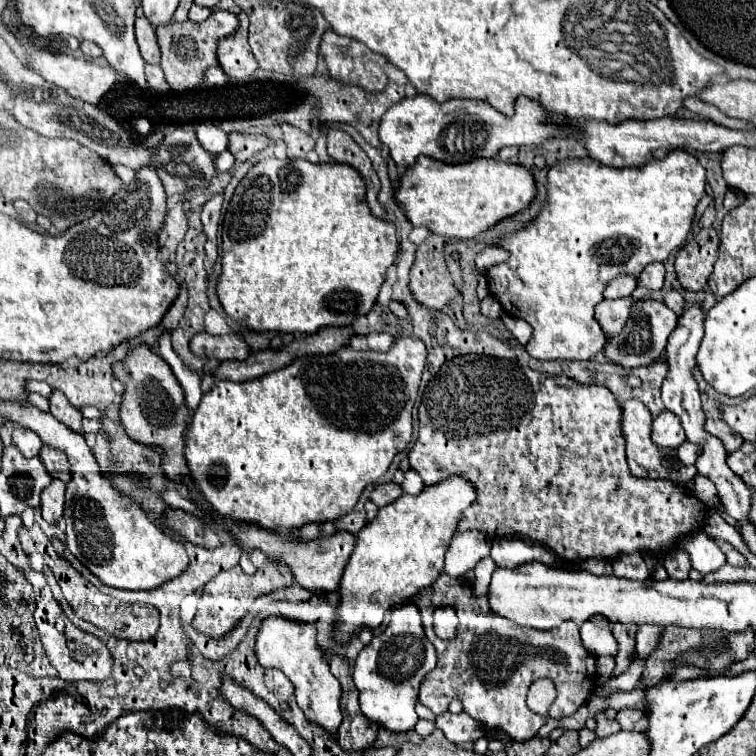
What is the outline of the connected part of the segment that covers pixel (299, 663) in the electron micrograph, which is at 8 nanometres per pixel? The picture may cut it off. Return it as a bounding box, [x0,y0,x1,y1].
[255,616,341,734]

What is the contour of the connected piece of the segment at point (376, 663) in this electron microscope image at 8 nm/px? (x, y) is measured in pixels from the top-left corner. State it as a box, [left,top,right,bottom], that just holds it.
[353,602,435,732]

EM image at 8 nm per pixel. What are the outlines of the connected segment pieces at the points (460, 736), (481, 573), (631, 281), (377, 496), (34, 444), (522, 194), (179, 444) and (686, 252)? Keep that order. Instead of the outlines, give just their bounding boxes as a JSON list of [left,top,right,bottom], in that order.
[[437,712,485,744],[473,558,495,596],[603,274,635,298],[371,482,403,508],[13,426,43,458],[395,156,533,238],[113,344,191,484],[675,228,719,290]]

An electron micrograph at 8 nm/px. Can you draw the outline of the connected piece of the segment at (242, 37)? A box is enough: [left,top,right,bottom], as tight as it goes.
[219,12,257,80]

